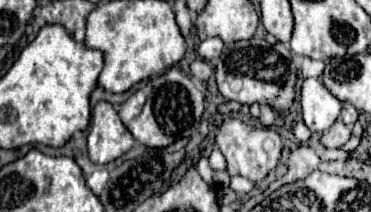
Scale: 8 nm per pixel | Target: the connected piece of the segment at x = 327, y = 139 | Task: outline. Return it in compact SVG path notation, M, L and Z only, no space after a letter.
M338 119L338 121L322 135L320 143L330 149L330 147L342 147L348 139L350 139L350 127L344 125L342 119Z

